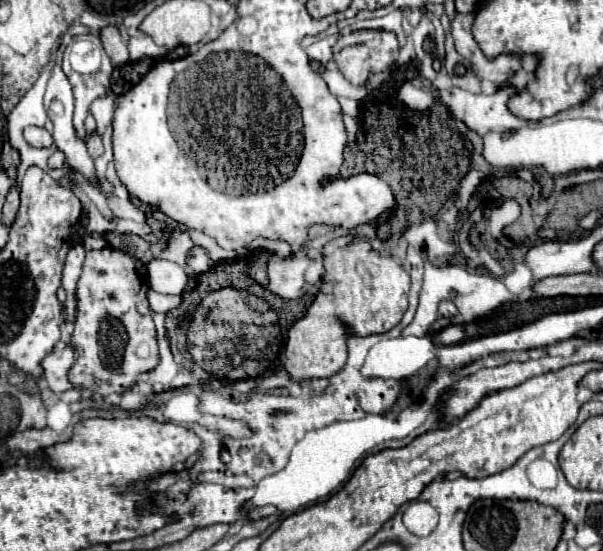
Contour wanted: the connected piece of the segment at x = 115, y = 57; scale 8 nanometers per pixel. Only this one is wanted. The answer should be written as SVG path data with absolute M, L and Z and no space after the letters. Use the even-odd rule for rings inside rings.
M105 27L101 33L99 33L101 41L103 41L103 47L111 59L113 65L125 65L129 61L129 49L127 45L123 43L121 35L119 35L119 29L117 27Z

